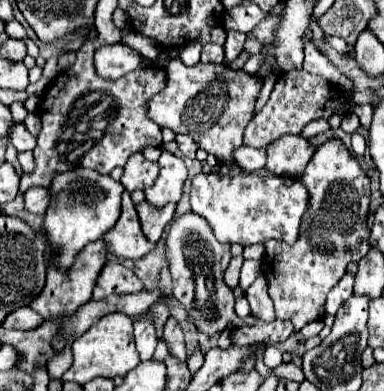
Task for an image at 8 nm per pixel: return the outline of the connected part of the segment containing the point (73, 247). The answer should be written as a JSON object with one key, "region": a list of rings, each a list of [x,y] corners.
{"region":[[[75,167],[67,173],[59,173],[53,179],[49,191],[53,195],[53,201],[45,217],[47,241],[49,247],[53,247],[53,251],[57,253],[55,265],[61,265],[61,269],[65,271],[89,241],[101,239],[117,223],[117,217],[121,213],[121,193],[125,191],[125,187],[109,175]]]}

